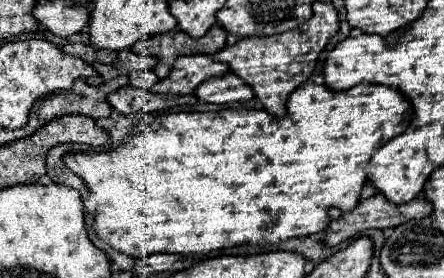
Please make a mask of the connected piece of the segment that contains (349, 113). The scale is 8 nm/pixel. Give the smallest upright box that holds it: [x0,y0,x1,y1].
[62,83,412,259]

